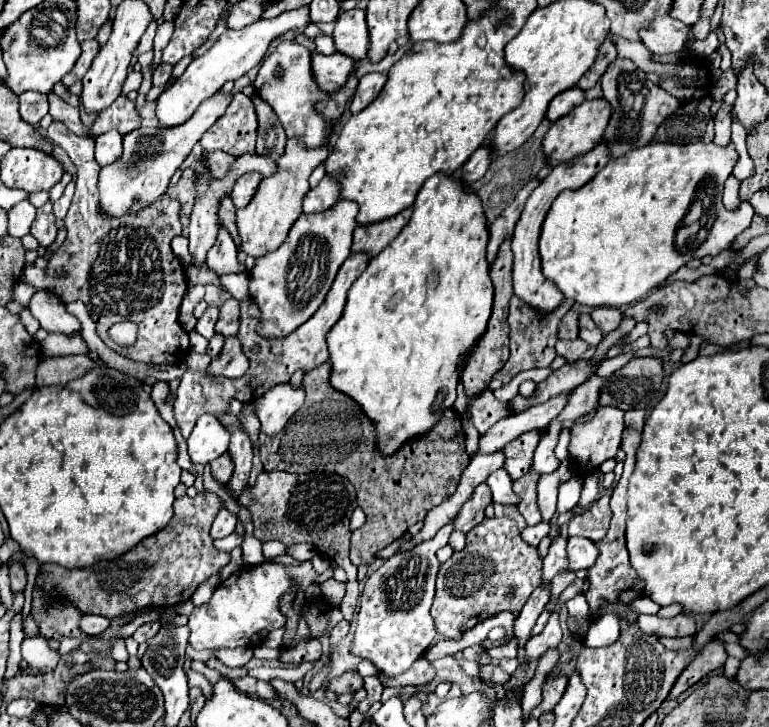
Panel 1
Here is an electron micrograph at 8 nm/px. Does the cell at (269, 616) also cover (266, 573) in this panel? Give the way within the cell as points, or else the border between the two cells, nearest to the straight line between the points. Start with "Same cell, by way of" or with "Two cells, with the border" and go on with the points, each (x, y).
Same cell, by way of (266, 594)

